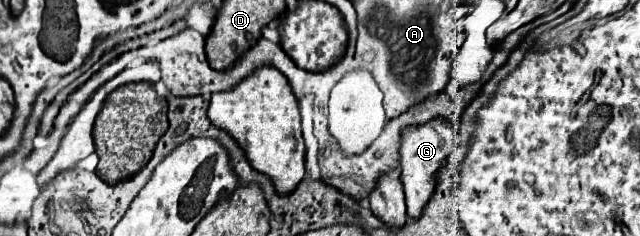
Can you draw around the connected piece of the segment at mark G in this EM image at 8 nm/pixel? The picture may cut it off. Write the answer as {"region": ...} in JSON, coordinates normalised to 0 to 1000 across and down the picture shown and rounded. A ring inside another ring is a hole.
{"region":[[[677,508],[664,534],[652,542],[633,542],[627,585],[627,771],[636,856],[636,915],[652,932],[658,915],[658,881],[673,847],[680,788],[683,788],[683,729],[702,686],[705,636],[708,636],[708,542],[698,508]]]}

